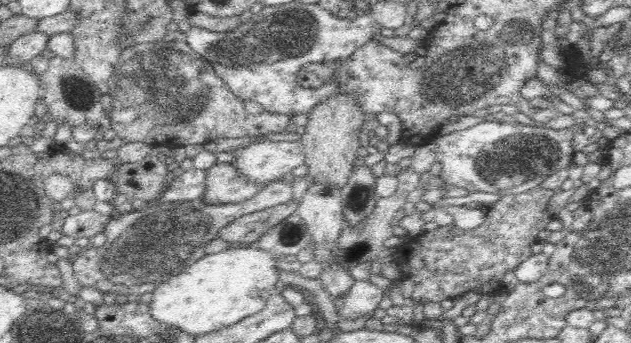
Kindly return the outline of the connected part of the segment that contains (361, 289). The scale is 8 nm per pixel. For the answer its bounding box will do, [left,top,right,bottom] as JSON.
[335,279,383,320]

